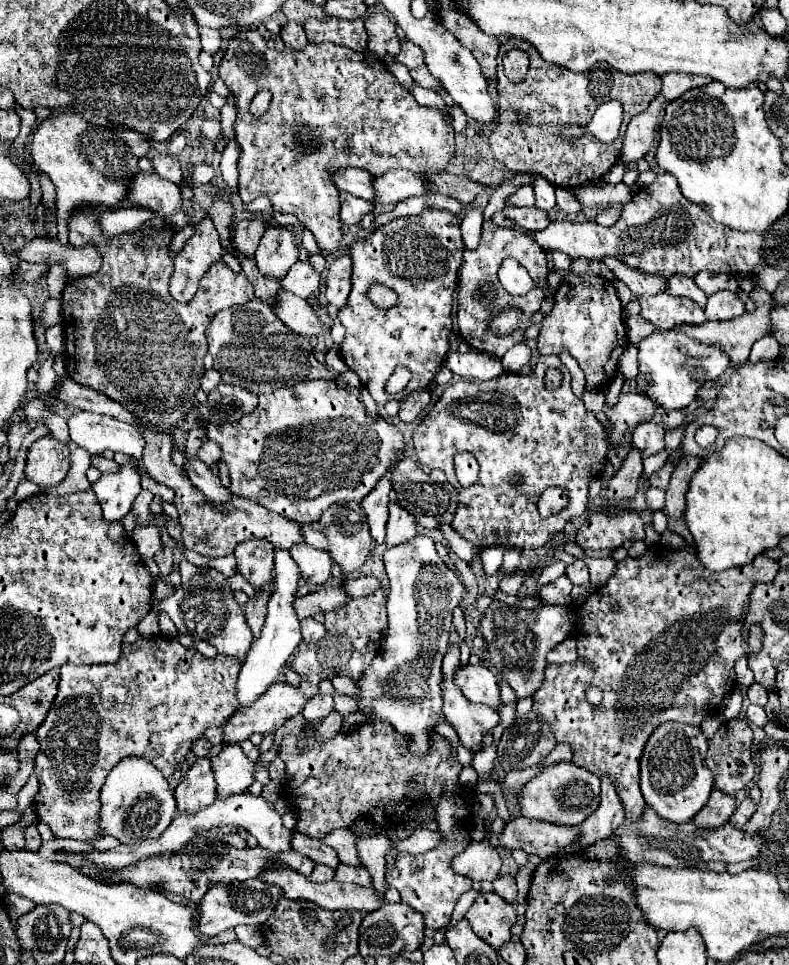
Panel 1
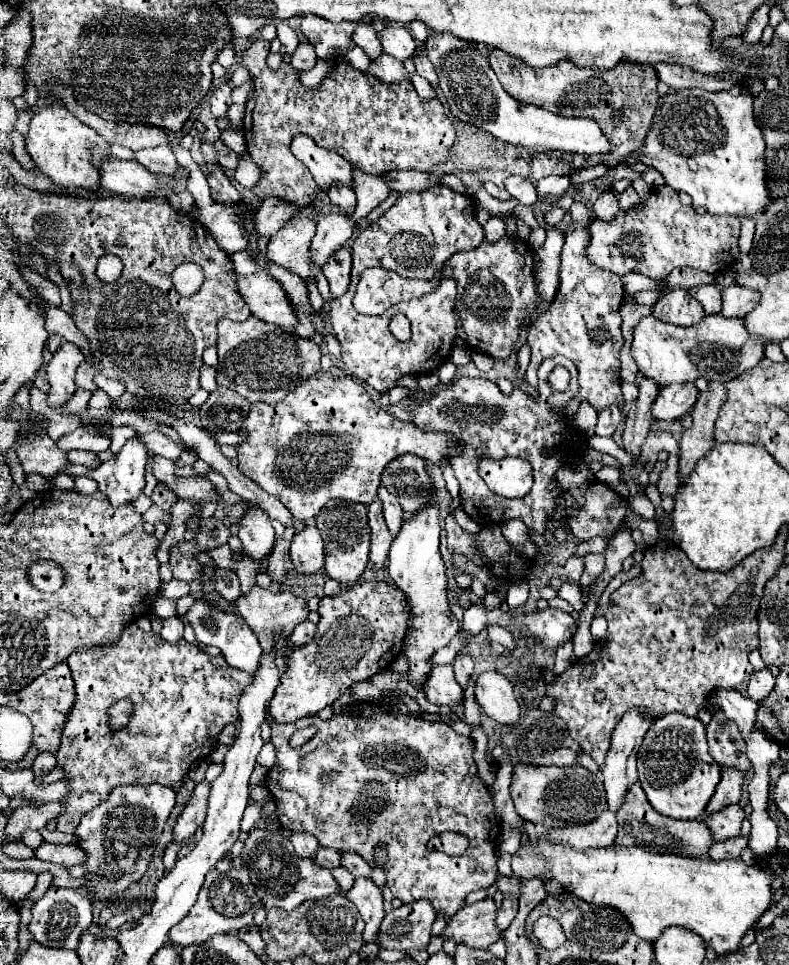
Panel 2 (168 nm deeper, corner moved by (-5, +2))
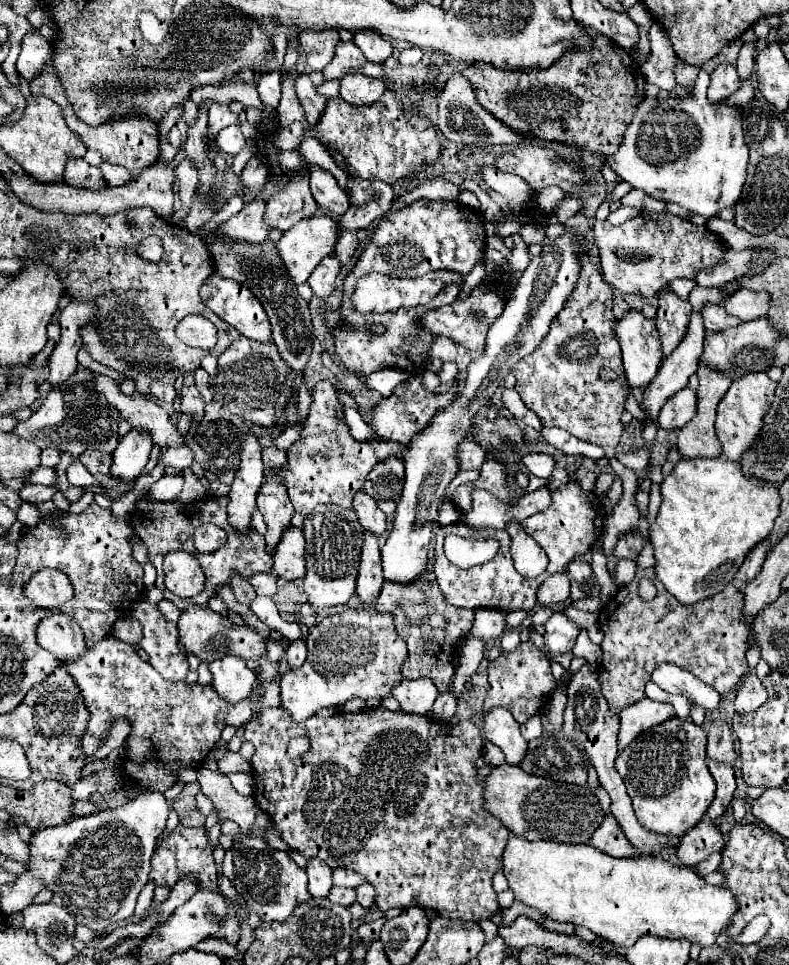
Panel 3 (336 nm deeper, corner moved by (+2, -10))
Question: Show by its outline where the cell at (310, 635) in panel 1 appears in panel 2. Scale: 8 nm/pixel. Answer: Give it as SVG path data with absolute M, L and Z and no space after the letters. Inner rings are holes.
M303 621L293 629L293 645L305 645L313 639L315 635L315 625L311 621Z

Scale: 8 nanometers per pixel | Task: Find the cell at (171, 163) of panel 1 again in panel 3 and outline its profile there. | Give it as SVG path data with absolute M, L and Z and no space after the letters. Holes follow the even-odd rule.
M102 163L100 173L102 173L102 179L108 187L118 187L118 185L130 181L130 173L124 167L118 167L112 163Z

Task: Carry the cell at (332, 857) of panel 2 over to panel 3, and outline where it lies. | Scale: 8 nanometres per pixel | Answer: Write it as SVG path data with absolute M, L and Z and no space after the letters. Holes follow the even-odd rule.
M334 869L334 883L342 885L342 887L356 889L358 885L366 883L366 879L362 879L358 873L354 873L350 869Z

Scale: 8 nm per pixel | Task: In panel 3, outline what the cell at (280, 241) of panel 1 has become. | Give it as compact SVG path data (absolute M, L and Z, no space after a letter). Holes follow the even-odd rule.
M316 215L316 217L310 217L310 219L302 219L302 223L296 223L290 231L286 231L282 235L282 239L276 243L276 249L282 257L282 261L286 263L288 267L288 273L290 277L294 279L296 285L300 283L306 283L310 273L314 271L314 267L324 259L324 257L330 257L334 255L334 245L336 245L336 239L338 239L338 223L336 219L328 217L328 215Z

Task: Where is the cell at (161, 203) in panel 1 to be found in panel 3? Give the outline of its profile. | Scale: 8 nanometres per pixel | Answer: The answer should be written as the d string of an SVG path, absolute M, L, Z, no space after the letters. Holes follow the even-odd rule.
M68 159L64 169L64 183L70 187L82 187L82 189L106 189L106 183L102 183L98 167L90 167L84 159Z

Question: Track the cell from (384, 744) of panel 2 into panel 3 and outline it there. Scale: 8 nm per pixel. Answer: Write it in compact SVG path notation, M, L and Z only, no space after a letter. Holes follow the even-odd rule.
M270 707L264 709L260 715L248 721L244 729L244 739L250 741L256 749L252 757L252 767L254 767L254 779L256 779L256 789L254 789L254 799L258 801L260 809L264 809L274 827L280 831L282 841L298 851L304 859L322 859L326 861L332 869L336 867L346 867L356 873L360 873L368 883L374 885L376 889L376 905L380 911L388 911L392 907L412 907L412 905L422 905L428 909L438 911L442 917L448 919L462 919L462 921L480 921L480 919L492 919L498 913L498 901L496 893L492 889L492 877L496 871L502 869L502 851L506 847L506 841L510 837L510 831L502 825L500 819L494 815L486 813L482 807L482 791L484 791L484 781L476 779L476 757L482 755L484 747L484 737L482 731L472 723L472 721L460 721L458 725L438 725L428 717L420 715L410 715L410 713L396 713L388 711L384 707L376 709L366 709L360 713L336 713L328 719L320 719L318 715L298 723L290 717L284 707ZM294 737L308 737L310 739L310 749L298 757L298 759L288 759L286 755L286 741Z

